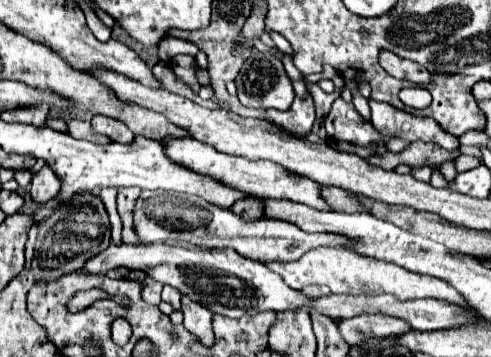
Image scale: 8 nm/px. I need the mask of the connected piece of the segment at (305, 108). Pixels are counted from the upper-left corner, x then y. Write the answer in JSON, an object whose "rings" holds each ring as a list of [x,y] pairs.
{"rings":[[[296,97],[288,111],[266,109],[266,117],[272,119],[274,123],[278,123],[280,127],[284,127],[286,131],[304,137],[312,131],[312,125],[314,125],[314,119],[316,119],[312,97],[308,97],[308,99]]]}

